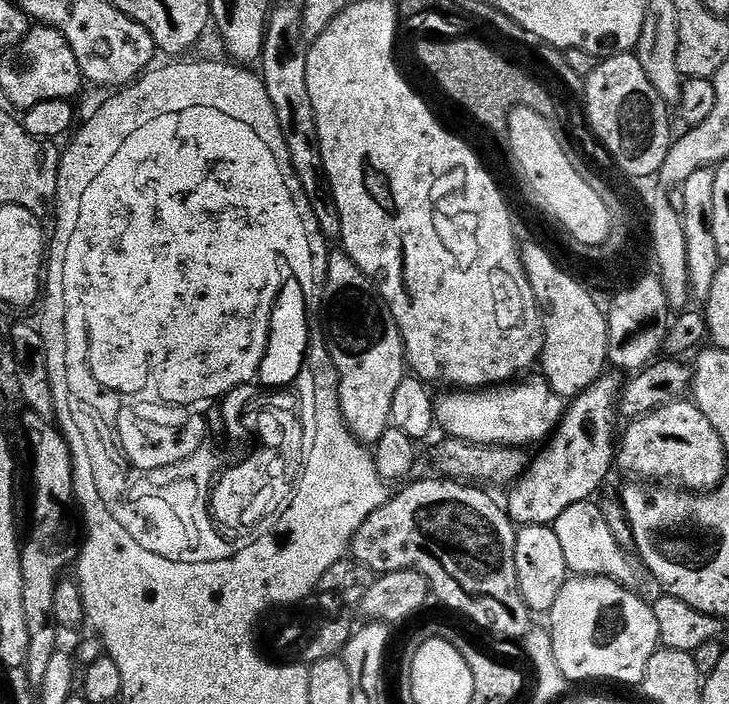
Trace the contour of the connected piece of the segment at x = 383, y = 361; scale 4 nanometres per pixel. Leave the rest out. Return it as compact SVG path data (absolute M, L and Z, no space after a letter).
M332 250L328 253L328 268L324 272L322 285L322 320L322 336L326 342L328 339L326 353L332 359L337 378L336 396L340 399L340 417L344 419L348 431L361 444L376 445L390 428L390 402L394 400L394 390L398 390L398 382L406 378L404 343L373 282L343 250Z

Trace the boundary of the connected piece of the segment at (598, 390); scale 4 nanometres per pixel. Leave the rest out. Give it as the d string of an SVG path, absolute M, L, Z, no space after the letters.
M608 374L597 378L567 405L559 427L524 469L524 475L507 489L508 516L516 526L555 525L562 510L593 499L592 495L599 490L608 471L614 468L612 427L618 421L617 408L618 384L616 388Z

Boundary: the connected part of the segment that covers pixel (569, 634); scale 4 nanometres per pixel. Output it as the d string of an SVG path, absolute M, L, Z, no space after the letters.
M573 575L558 590L554 606L547 613L554 658L568 682L574 680L617 680L639 685L647 663L657 652L660 635L652 604L639 600L633 589L604 576Z

